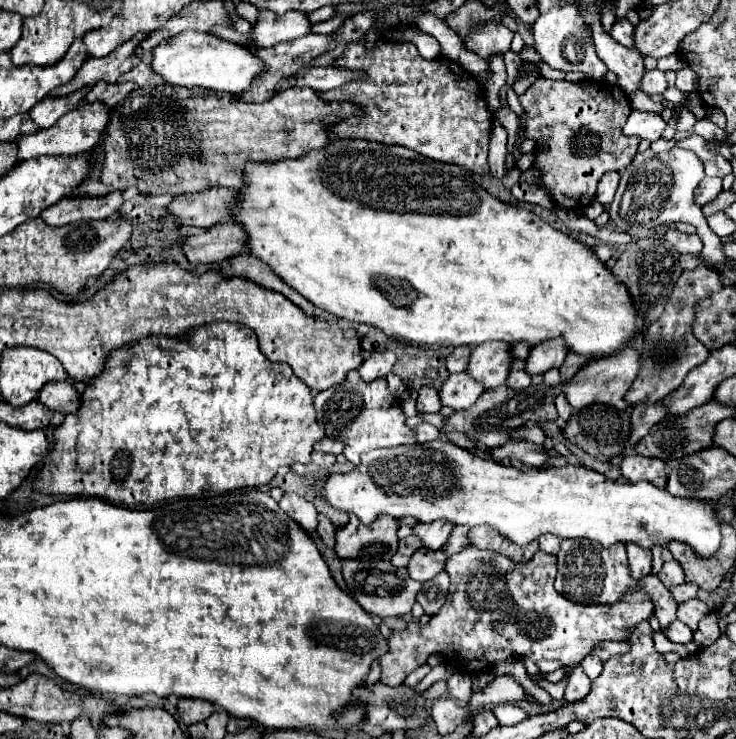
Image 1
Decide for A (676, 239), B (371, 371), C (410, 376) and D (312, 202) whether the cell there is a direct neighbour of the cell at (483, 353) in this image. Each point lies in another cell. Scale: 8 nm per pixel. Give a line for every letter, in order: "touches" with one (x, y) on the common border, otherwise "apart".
A: apart
B: apart
C: apart
D: touches (492, 340)

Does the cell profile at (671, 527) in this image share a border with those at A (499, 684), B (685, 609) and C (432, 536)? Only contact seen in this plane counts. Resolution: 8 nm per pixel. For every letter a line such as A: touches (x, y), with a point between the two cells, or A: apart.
A: apart
B: apart
C: touches (438, 519)

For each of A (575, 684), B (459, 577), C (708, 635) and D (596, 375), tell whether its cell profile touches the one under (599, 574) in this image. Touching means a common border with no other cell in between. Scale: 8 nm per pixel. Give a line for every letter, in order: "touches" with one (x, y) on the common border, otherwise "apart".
A: apart
B: touches (601, 603)
C: apart
D: apart

